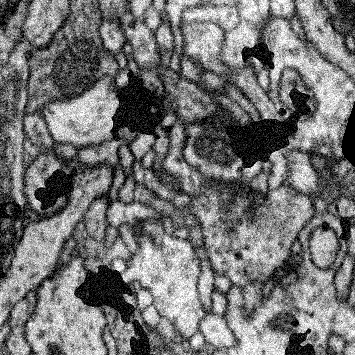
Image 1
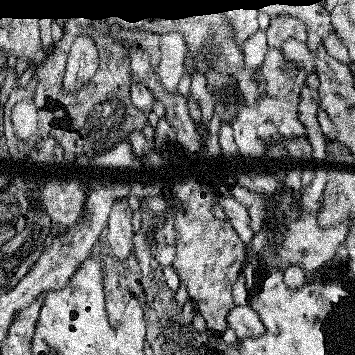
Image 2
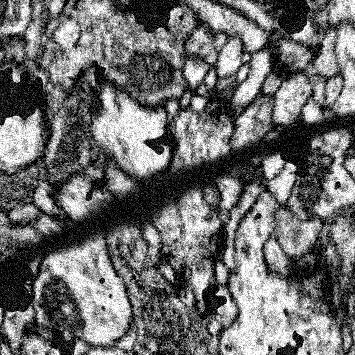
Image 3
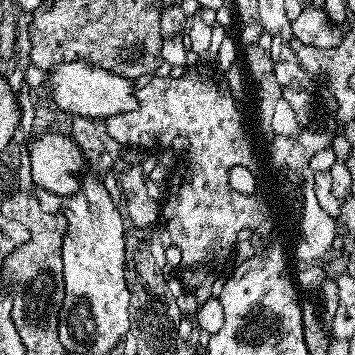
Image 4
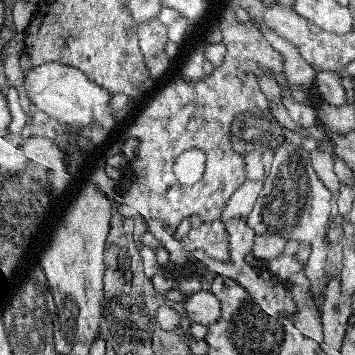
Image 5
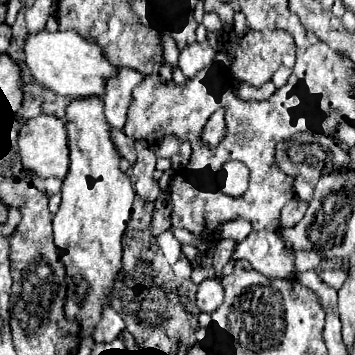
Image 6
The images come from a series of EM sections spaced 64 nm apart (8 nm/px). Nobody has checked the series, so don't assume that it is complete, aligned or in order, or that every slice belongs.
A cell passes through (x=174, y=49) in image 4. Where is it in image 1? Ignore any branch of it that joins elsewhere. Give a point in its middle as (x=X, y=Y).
(x=111, y=32)

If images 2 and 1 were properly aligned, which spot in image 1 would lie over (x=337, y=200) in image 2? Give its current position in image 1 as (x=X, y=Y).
(x=288, y=198)

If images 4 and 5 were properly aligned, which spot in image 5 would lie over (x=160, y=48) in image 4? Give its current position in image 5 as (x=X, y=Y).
(x=141, y=57)

